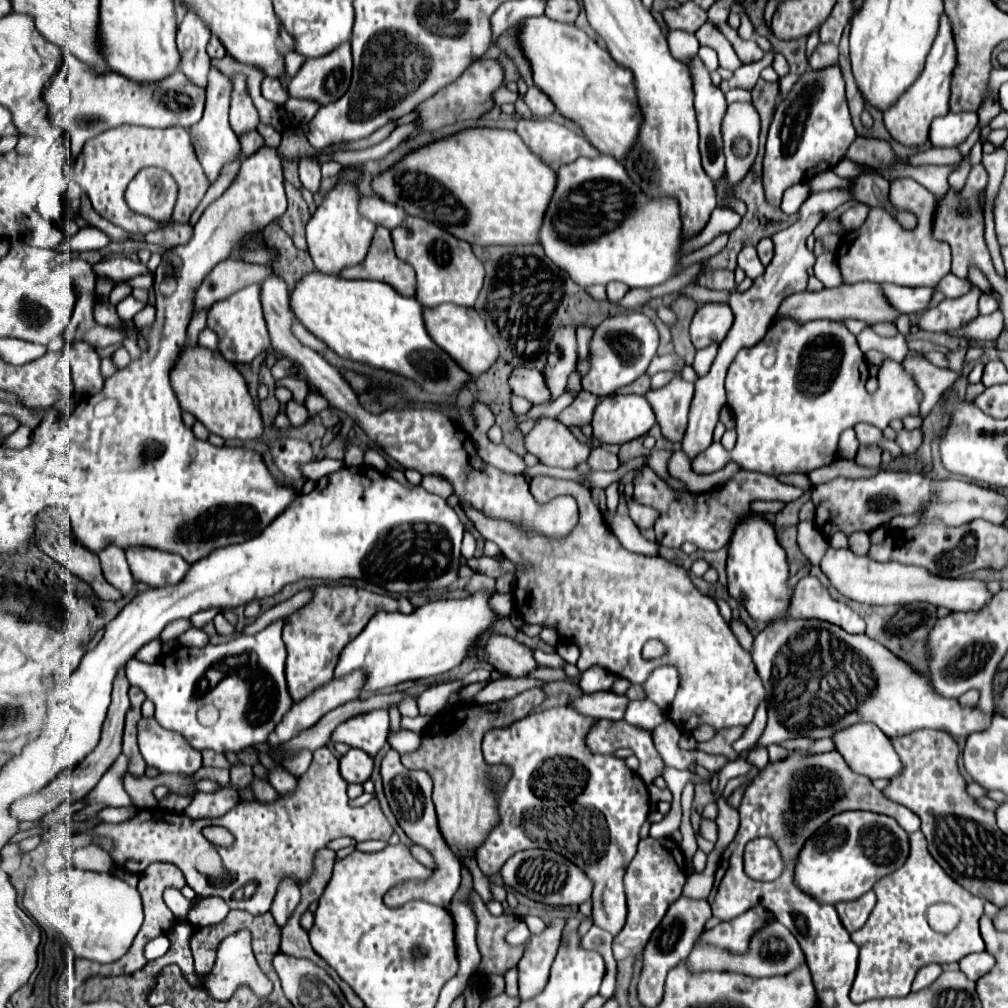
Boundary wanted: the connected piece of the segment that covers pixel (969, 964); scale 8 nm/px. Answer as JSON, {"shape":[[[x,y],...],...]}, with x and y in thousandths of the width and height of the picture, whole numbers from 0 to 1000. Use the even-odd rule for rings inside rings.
{"shape":[[[972,944],[972,946],[960,946],[956,952],[952,952],[952,962],[962,970],[970,972],[976,966],[980,966],[988,958],[988,950],[982,944]]]}

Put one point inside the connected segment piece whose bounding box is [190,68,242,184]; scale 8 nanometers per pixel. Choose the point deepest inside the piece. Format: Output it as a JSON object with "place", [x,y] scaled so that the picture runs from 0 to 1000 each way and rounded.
{"place":[213,142]}

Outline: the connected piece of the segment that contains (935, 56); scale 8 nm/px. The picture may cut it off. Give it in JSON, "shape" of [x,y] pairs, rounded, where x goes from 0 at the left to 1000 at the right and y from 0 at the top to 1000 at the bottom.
{"shape":[[[935,14],[933,18],[933,30],[931,36],[925,44],[925,50],[919,58],[917,69],[911,75],[911,79],[877,111],[877,123],[881,127],[881,131],[885,133],[885,137],[889,137],[891,141],[899,143],[899,145],[911,145],[915,141],[919,141],[921,137],[921,127],[923,121],[929,115],[937,115],[937,111],[940,111],[940,97],[942,97],[942,81],[944,81],[944,73],[948,67],[948,46],[946,46],[946,34],[944,34],[944,24],[940,22],[940,16]]]}

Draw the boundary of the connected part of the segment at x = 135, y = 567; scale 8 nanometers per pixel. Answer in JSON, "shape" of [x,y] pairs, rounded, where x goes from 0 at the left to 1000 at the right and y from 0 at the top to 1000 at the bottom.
{"shape":[[[125,544],[125,552],[135,575],[155,583],[179,577],[188,563],[183,554],[153,544]]]}

